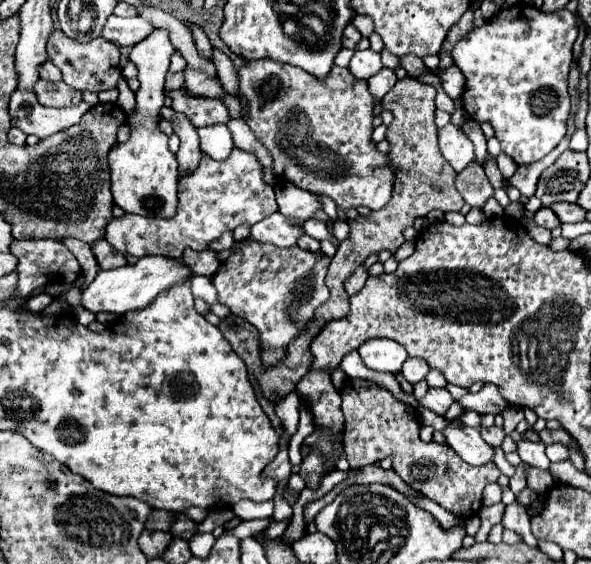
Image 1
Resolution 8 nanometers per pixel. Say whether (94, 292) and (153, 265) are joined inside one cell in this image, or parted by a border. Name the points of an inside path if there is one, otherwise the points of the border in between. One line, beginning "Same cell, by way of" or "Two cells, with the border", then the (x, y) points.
Same cell, by way of (125, 276)

